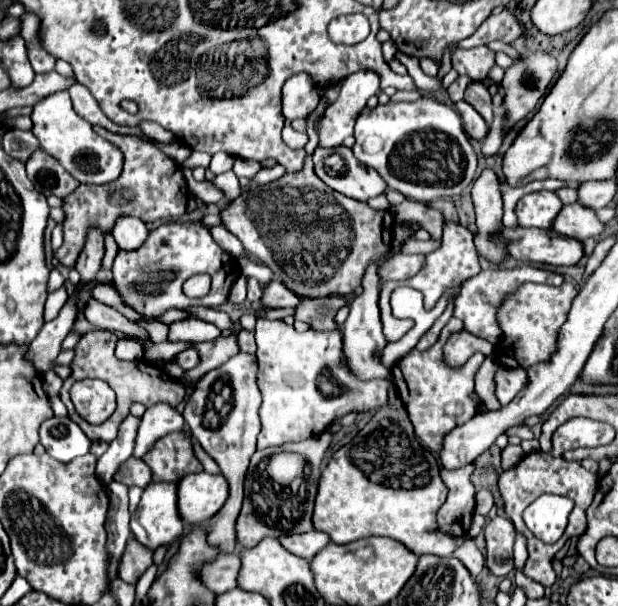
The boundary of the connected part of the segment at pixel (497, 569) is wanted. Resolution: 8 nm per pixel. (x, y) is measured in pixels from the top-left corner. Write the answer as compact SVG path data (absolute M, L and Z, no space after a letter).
M496 516L484 528L486 534L486 566L496 576L508 576L514 570L512 544L514 544L514 524L508 518Z

